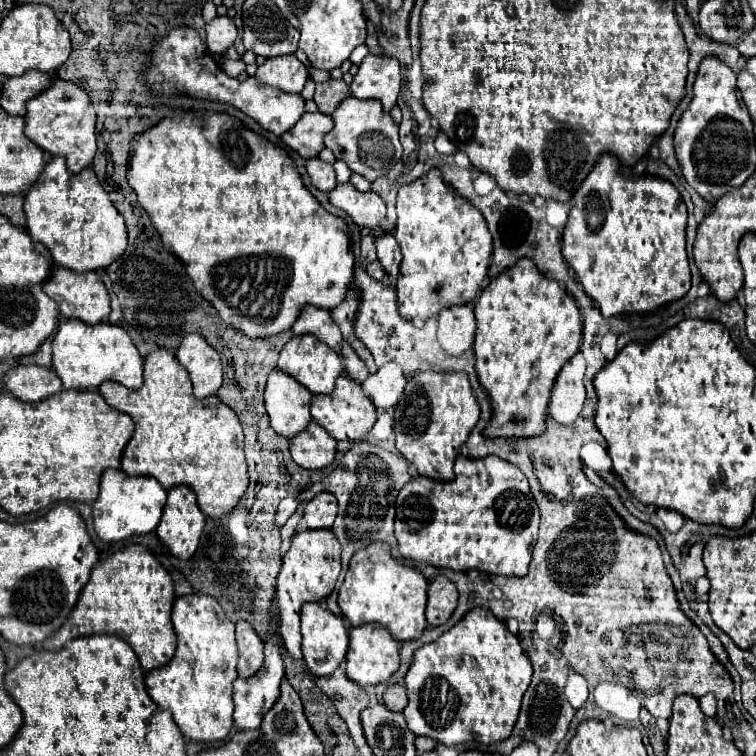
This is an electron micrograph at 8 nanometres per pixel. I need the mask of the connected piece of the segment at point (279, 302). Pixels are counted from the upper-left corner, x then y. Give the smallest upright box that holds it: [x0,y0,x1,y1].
[127,113,355,337]

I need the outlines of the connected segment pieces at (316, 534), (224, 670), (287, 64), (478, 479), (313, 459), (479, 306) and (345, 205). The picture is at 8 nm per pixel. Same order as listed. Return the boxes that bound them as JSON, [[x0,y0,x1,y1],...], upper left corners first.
[[275,529,341,661],[145,593,237,741],[255,55,307,93],[395,455,539,577],[291,421,337,469],[475,259,581,439],[329,183,385,229]]

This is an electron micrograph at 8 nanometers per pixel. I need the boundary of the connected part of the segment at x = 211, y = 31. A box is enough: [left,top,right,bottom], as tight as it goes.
[207,15,237,55]

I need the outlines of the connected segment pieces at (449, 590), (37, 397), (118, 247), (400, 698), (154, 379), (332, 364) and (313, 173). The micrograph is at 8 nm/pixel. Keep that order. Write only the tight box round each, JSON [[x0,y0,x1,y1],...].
[[427,575,457,627],[3,365,63,401],[25,157,127,273],[383,685,407,711],[99,349,249,519],[277,335,343,395],[307,157,337,193]]

